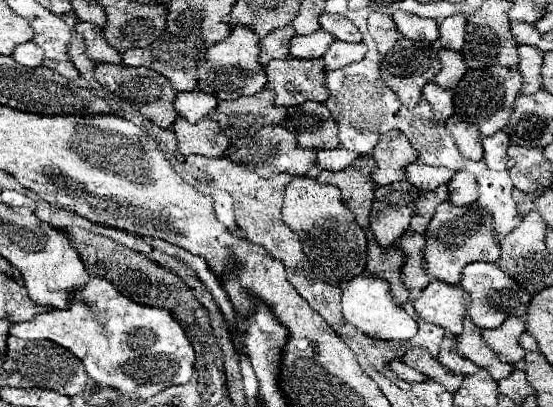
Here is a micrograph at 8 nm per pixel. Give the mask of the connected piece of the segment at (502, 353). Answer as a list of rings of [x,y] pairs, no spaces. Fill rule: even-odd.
[[[510,316],[502,326],[492,330],[482,330],[484,342],[498,354],[502,362],[520,364],[524,360],[524,348],[520,346],[520,334],[526,330],[526,320]]]

